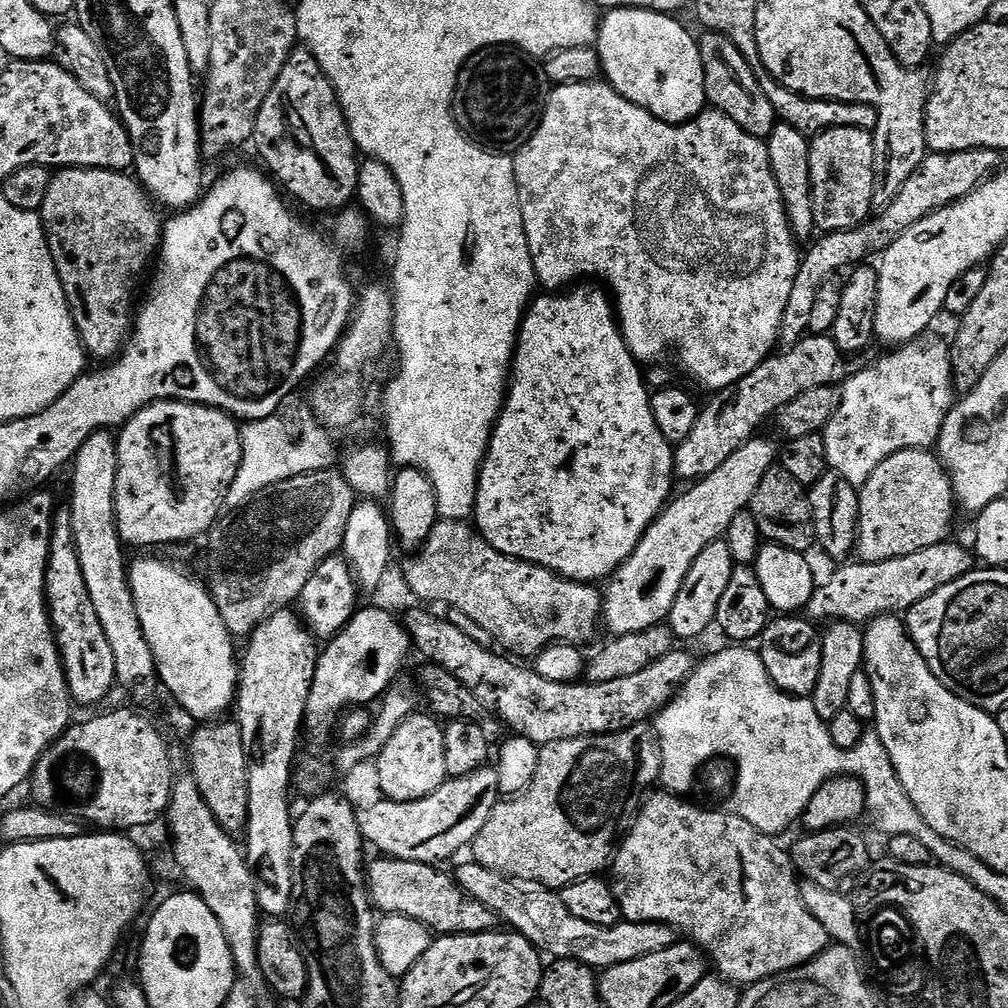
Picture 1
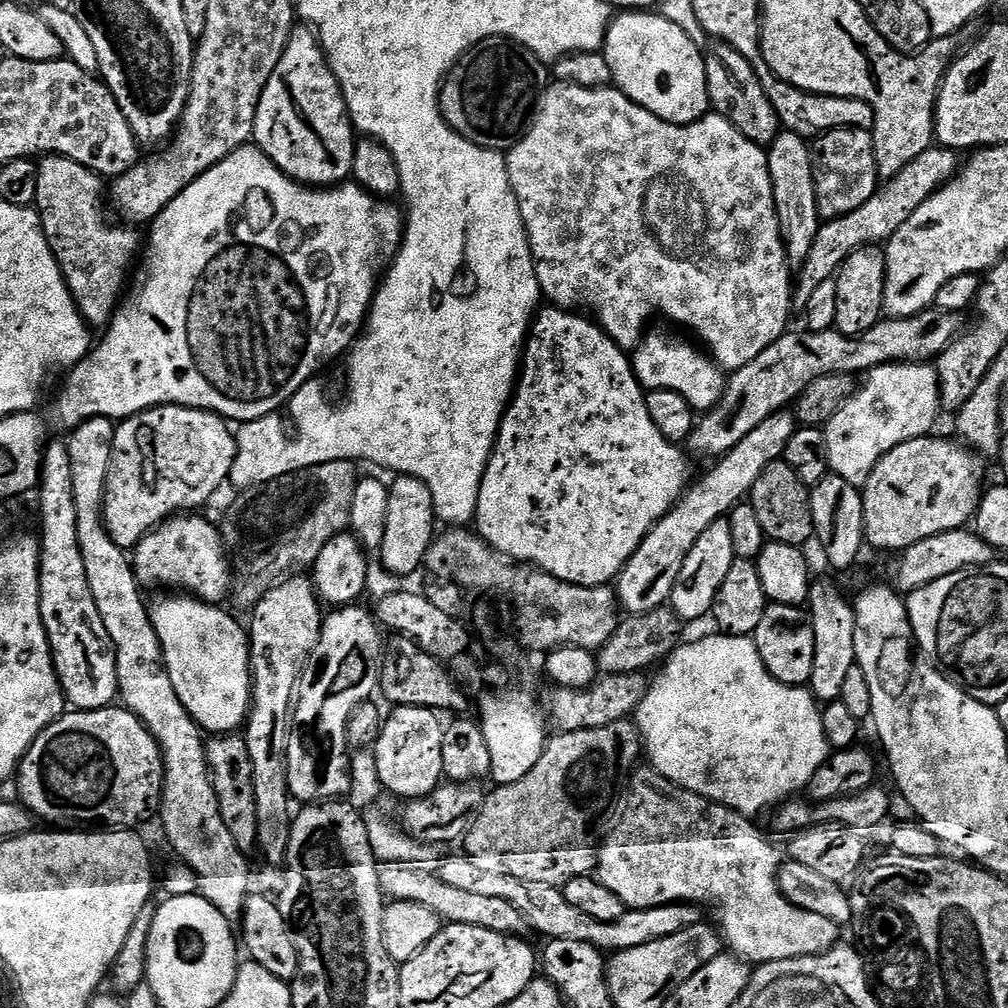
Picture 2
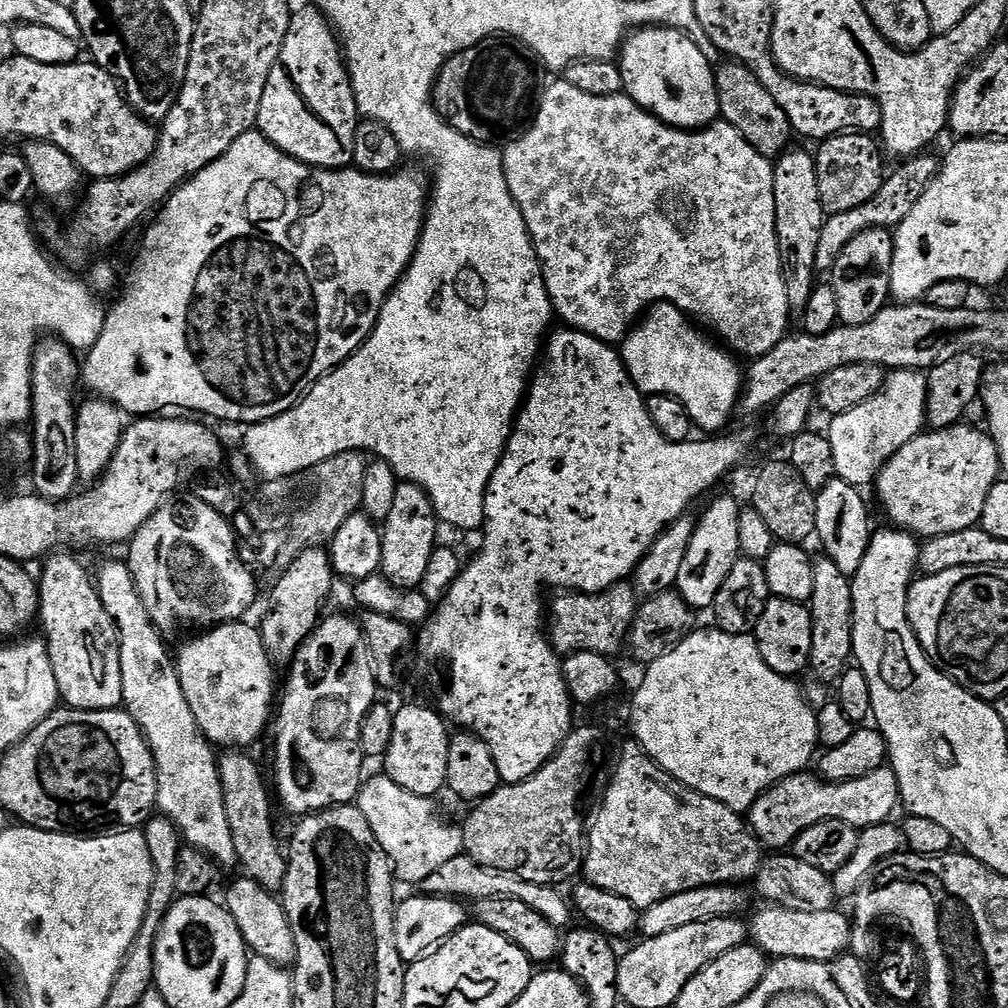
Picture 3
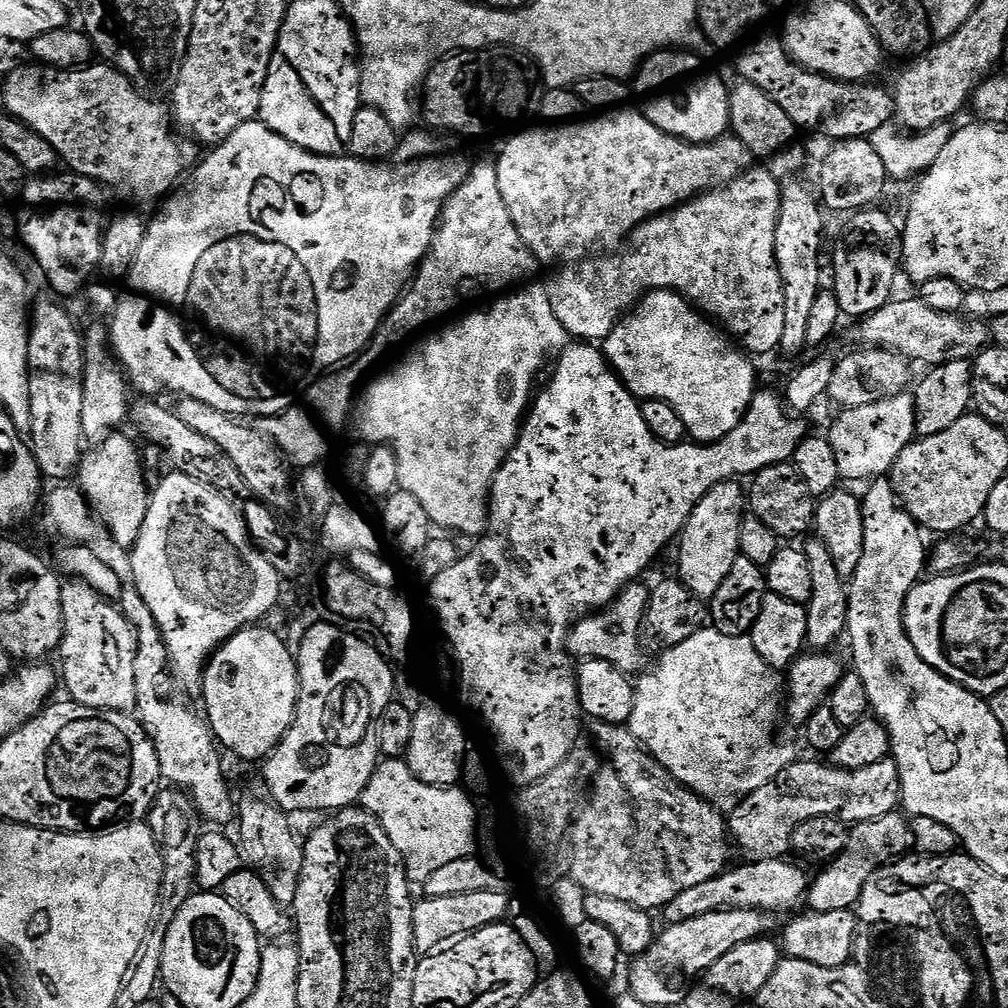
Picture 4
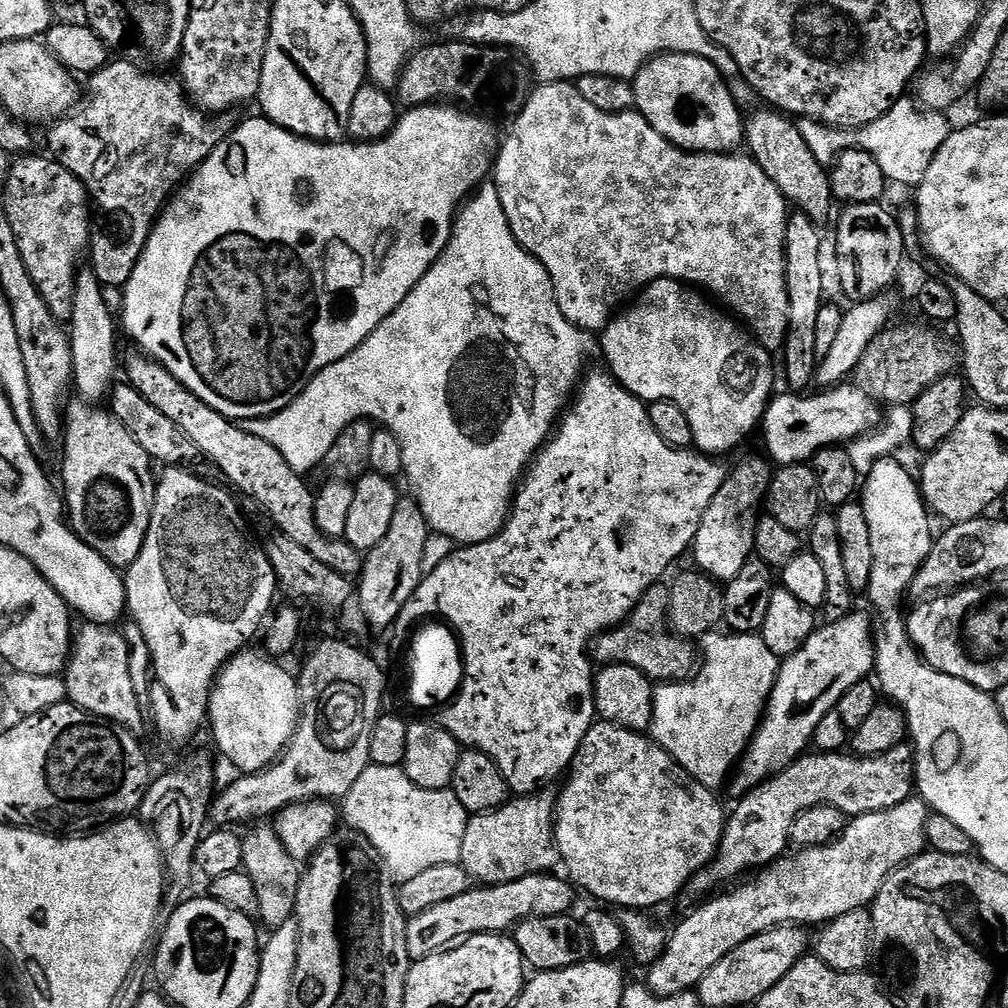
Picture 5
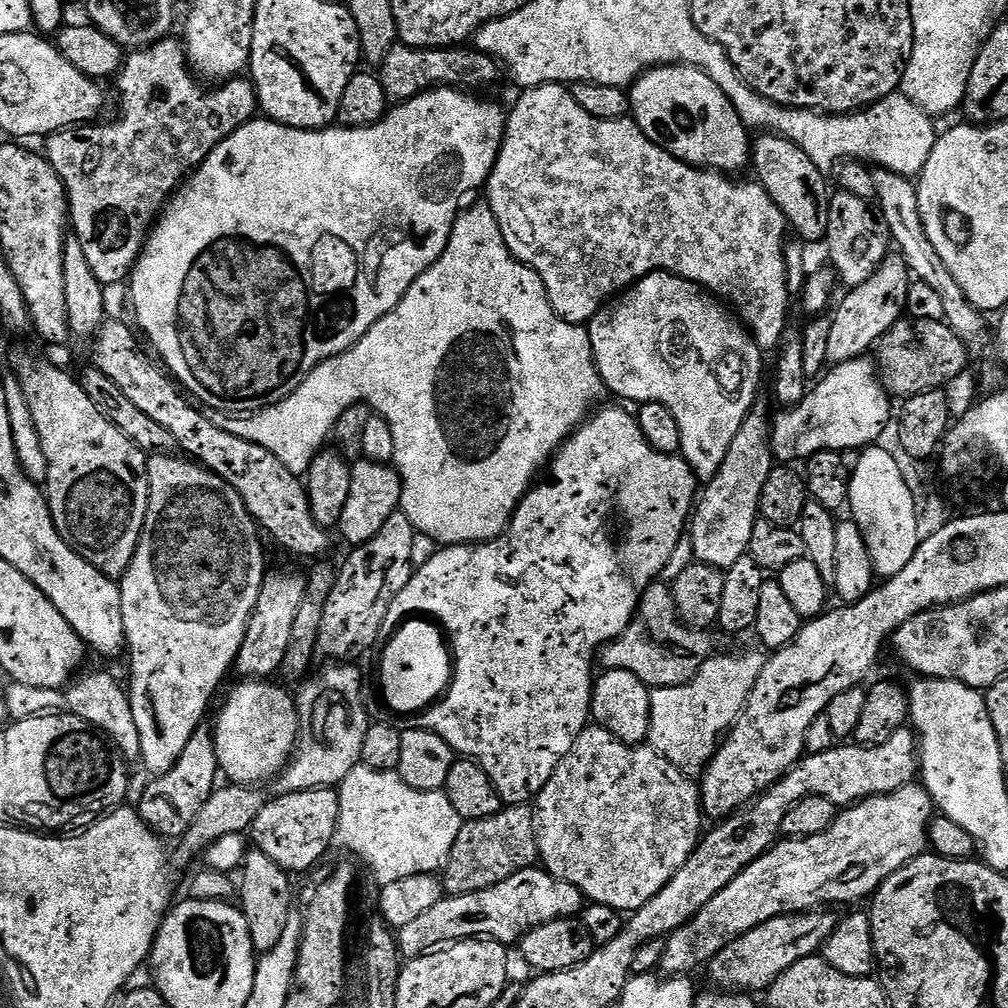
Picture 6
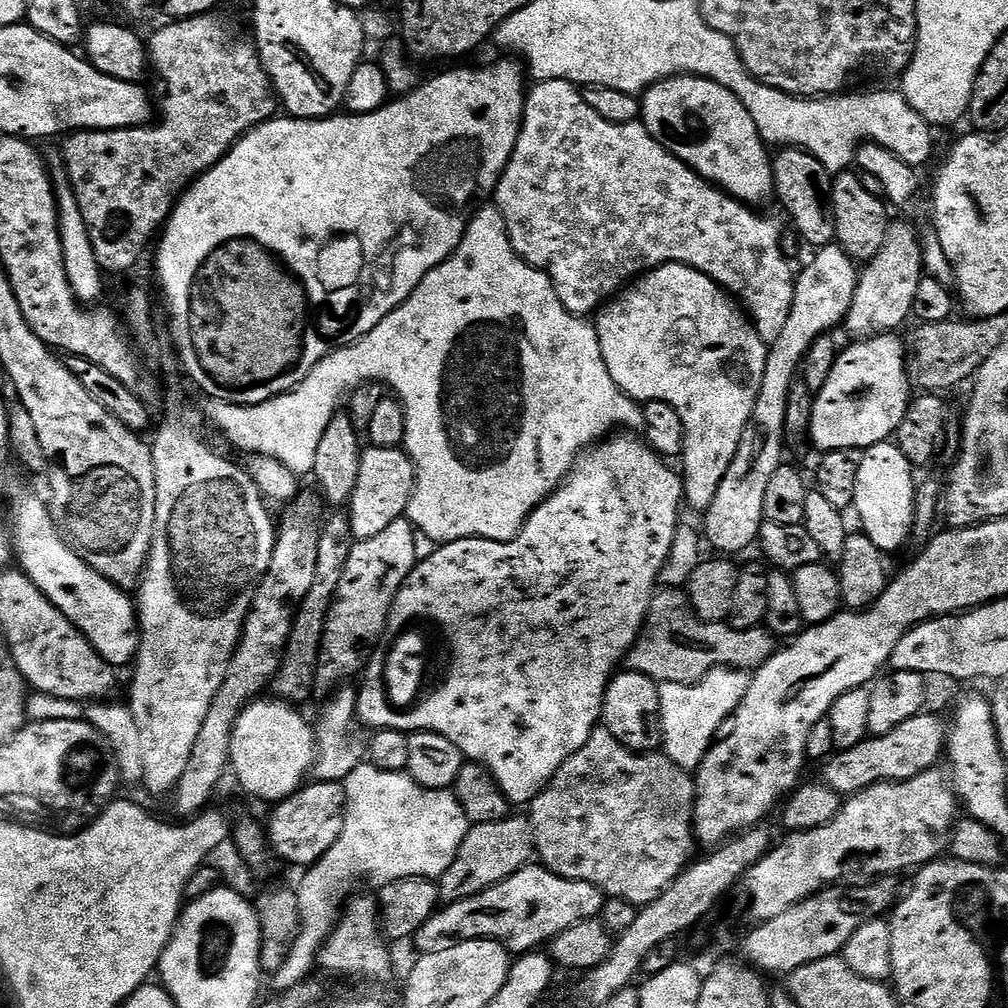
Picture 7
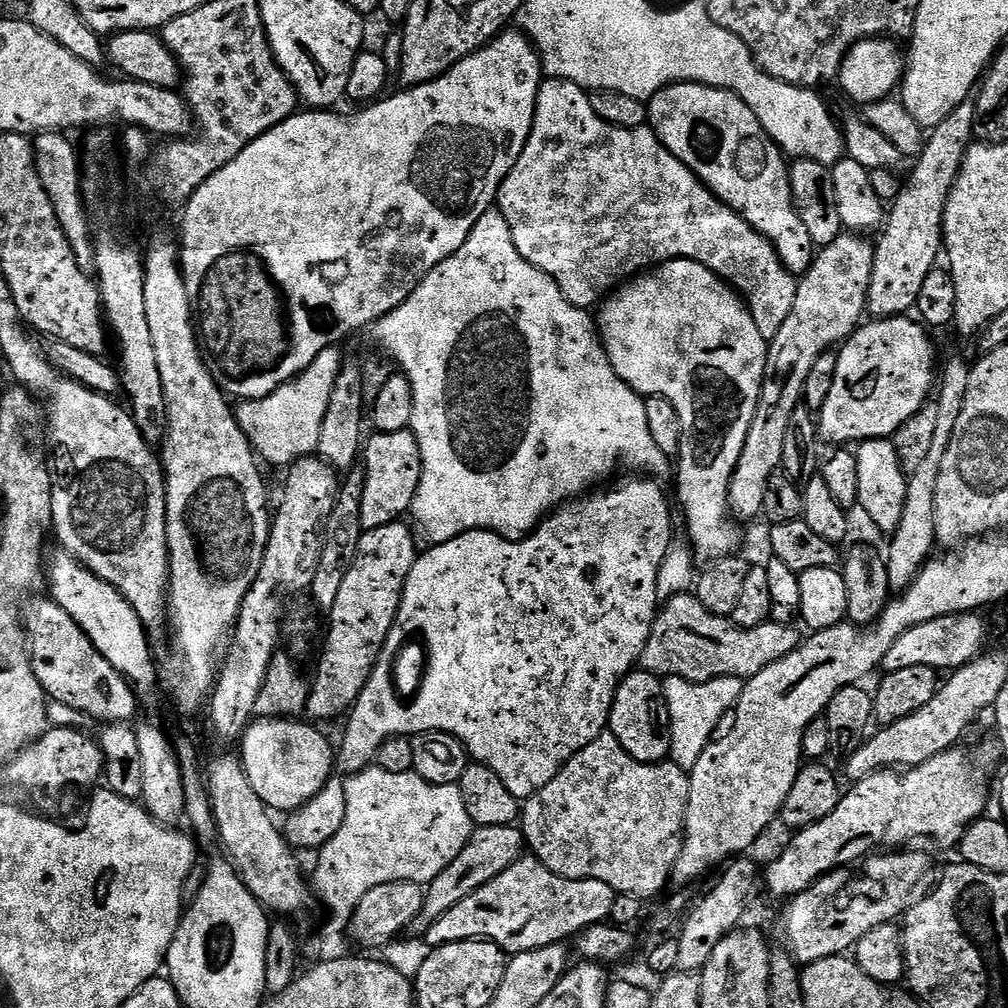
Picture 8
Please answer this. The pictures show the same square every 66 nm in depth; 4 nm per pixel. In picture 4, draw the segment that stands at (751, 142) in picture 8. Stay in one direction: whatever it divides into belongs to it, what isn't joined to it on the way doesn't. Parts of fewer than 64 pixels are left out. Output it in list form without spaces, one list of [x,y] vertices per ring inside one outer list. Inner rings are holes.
[[[656,50],[639,65],[634,76],[635,95],[637,92],[644,99],[644,117],[658,130],[690,144],[710,144],[730,128],[729,85],[703,63],[699,55],[688,50]]]

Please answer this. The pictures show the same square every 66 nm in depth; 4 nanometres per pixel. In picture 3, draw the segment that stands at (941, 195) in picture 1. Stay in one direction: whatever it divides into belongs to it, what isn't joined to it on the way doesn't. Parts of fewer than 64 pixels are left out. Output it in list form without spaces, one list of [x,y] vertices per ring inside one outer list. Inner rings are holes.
[[[921,154],[905,159],[901,163],[904,165],[893,176],[891,173],[885,179],[884,185],[878,190],[878,194],[874,194],[874,198],[870,198],[870,202],[857,206],[855,210],[846,210],[846,214],[834,214],[825,219],[822,226],[822,238],[818,238],[817,269],[831,270],[836,264],[838,256],[842,254],[842,250],[846,250],[850,238],[871,228],[894,230],[904,221],[906,214],[910,214],[910,210],[914,210],[918,198],[922,198],[922,194],[930,186],[936,173],[940,171],[941,161],[937,157],[935,160],[934,157],[928,155],[932,154]]]

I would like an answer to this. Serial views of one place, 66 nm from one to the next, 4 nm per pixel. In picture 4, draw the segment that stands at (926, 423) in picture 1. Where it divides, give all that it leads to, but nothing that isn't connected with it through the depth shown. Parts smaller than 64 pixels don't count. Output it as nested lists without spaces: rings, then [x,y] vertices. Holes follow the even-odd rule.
[[[911,393],[895,395],[894,398],[883,399],[882,402],[872,403],[870,406],[843,409],[833,424],[828,439],[834,448],[834,456],[838,461],[841,479],[854,482],[868,482],[887,475],[892,465],[896,463],[902,450],[915,439],[916,436],[916,401]]]

